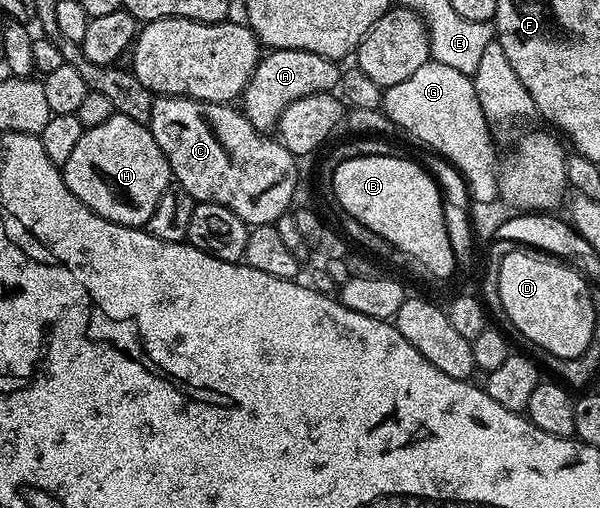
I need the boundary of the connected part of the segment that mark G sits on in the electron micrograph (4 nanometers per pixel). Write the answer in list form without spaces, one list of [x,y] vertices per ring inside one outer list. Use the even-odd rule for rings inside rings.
[[[430,61],[419,65],[419,69],[415,69],[407,81],[384,88],[384,111],[399,130],[418,139],[425,146],[423,148],[437,152],[453,163],[469,187],[472,202],[498,201],[499,155],[497,159],[494,132],[479,105],[479,97],[475,97],[475,85],[470,76],[442,63]]]

